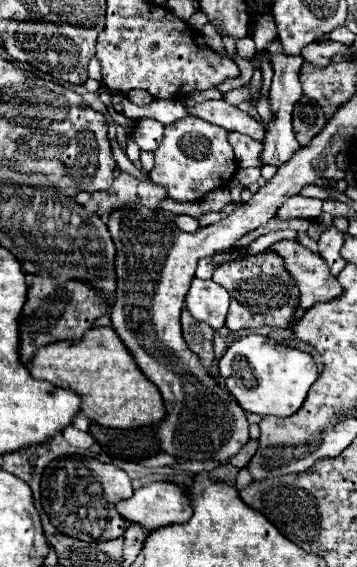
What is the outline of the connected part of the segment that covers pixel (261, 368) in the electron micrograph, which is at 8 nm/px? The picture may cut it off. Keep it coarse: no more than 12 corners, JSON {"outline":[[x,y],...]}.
{"outline":[[259,334],[221,356],[243,410],[283,418],[319,376],[311,354]]}

